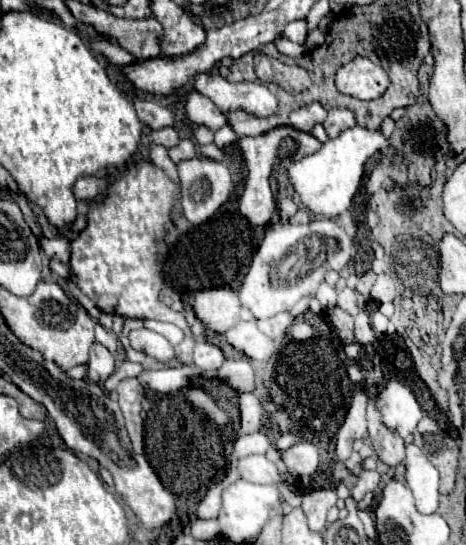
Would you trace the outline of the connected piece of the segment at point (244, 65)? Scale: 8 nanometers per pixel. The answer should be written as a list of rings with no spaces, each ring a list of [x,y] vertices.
[[[255,52],[239,58],[231,66],[231,74],[227,76],[227,80],[229,82],[255,82],[257,78],[255,78],[255,70],[253,70],[253,56],[255,56]]]

